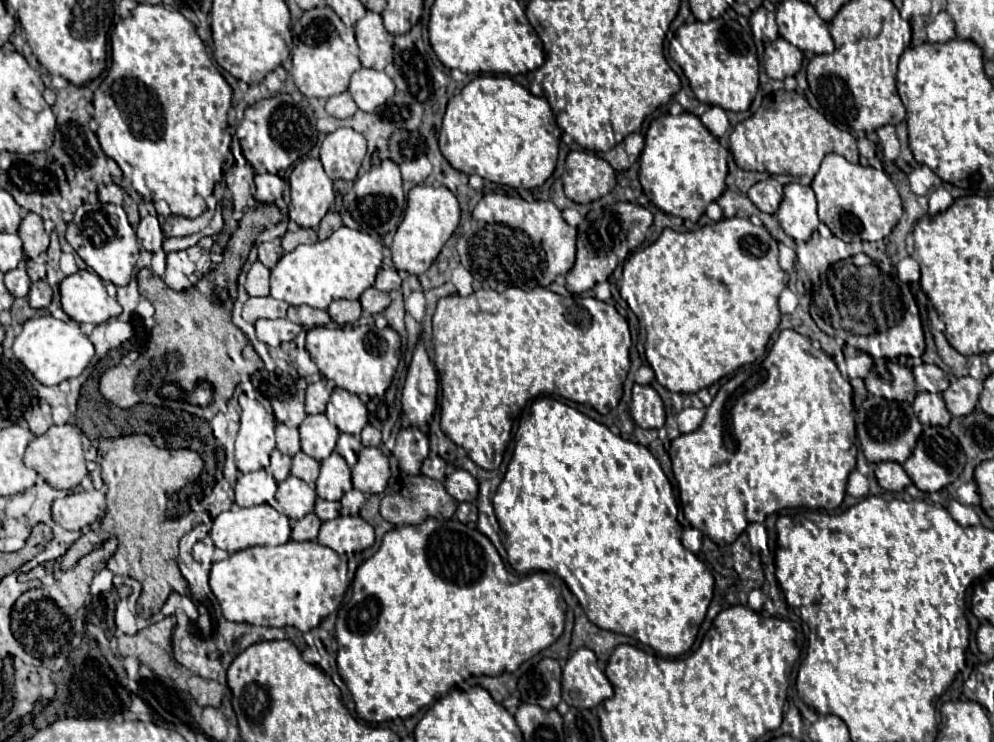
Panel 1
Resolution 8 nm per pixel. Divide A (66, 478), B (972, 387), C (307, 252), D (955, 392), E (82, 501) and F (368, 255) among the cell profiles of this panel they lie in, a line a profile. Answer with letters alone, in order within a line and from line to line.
A
B D
C F
E

